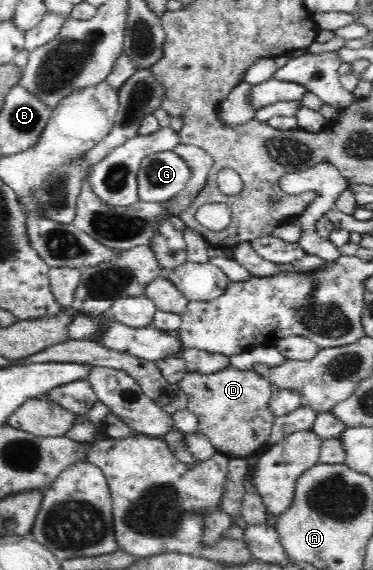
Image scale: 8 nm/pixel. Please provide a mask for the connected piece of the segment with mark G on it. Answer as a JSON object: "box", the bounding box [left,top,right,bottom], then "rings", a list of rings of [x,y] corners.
{"box":[137,150,190,202],"rings":[[[173,150],[152,152],[142,158],[137,176],[138,192],[144,202],[168,201],[189,183],[190,165]]]}

